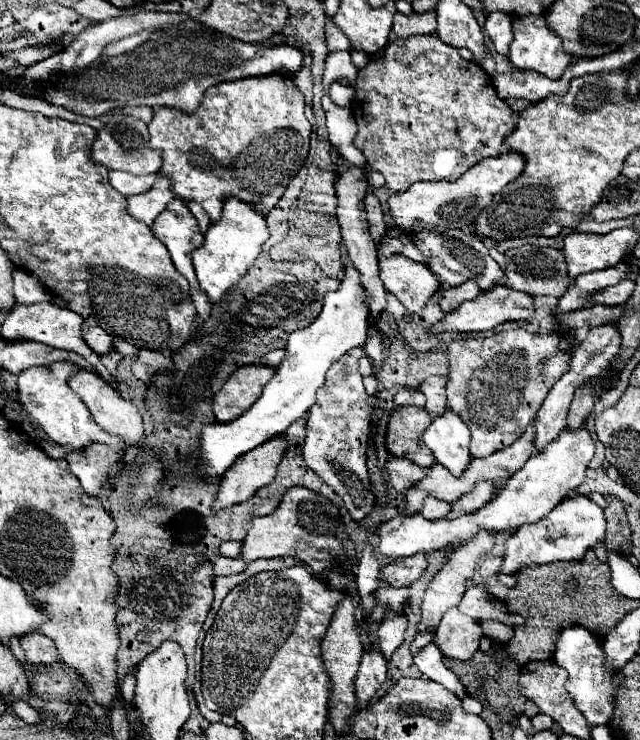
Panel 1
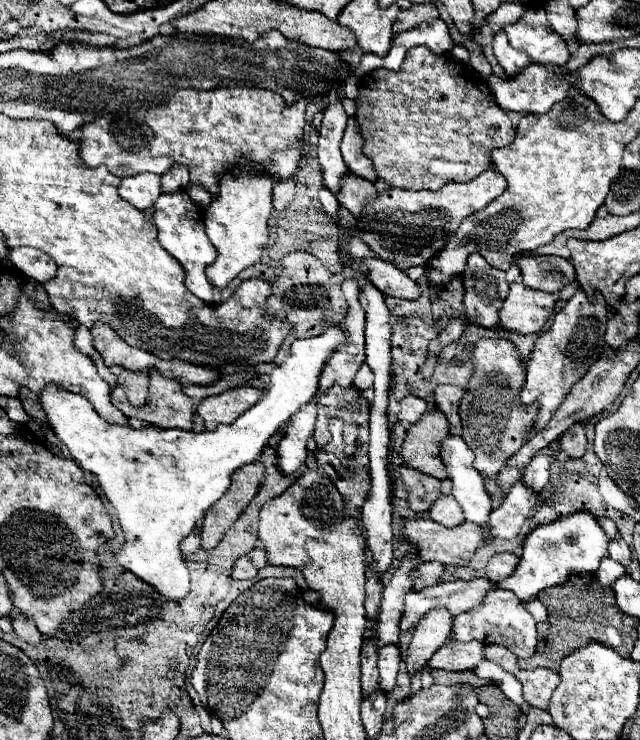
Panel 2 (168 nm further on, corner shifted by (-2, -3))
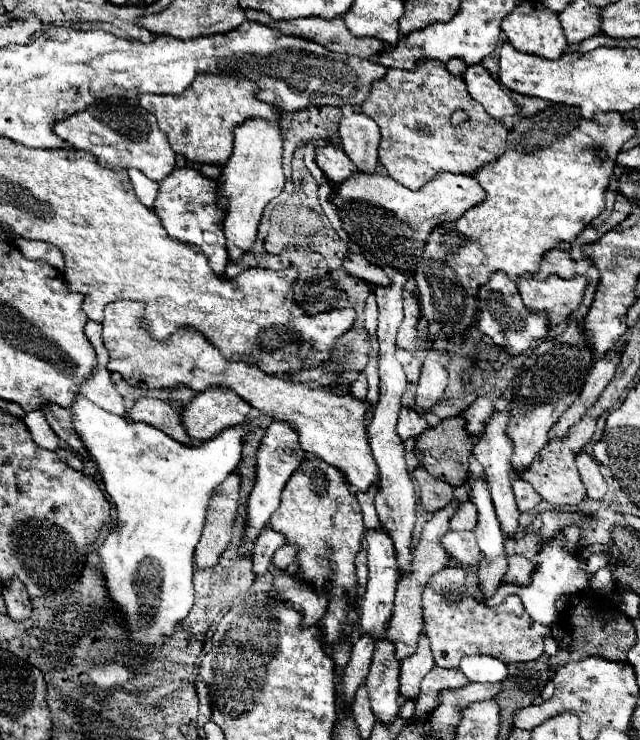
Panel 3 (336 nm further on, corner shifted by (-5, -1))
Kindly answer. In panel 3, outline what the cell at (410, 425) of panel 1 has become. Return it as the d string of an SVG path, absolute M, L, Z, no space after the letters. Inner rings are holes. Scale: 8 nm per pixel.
M445 418L437 426L427 428L419 438L415 438L415 456L419 458L419 464L435 478L441 478L449 482L451 486L465 484L467 468L469 468L469 454L473 452L473 442L469 440L469 434L465 432L465 418Z

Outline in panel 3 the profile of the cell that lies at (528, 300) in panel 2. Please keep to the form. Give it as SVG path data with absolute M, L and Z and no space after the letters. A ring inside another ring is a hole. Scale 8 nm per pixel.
M549 276L543 282L535 278L531 280L521 278L519 294L527 310L547 316L549 326L557 326L581 304L585 284L587 284L585 276L575 276L569 280Z

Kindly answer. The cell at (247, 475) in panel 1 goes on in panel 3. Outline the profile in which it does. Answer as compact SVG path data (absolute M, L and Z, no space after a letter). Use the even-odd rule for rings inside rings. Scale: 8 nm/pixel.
M233 472L227 476L227 480L219 486L215 496L211 498L203 536L195 548L197 568L215 566L225 548L229 546L239 508L239 490L241 490L241 476Z

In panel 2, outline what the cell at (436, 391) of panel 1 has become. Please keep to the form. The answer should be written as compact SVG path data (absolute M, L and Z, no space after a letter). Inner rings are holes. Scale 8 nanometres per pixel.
M438 386L434 390L434 400L436 400L436 408L440 412L446 414L448 422L452 428L460 426L460 414L458 414L458 406L460 400L464 398L464 390L458 386Z

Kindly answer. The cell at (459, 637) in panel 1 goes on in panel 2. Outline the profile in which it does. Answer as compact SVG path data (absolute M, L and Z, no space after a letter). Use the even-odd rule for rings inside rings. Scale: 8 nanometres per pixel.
M448 640L436 656L428 662L430 668L442 670L472 670L480 660L484 660L484 646L480 642L452 642Z

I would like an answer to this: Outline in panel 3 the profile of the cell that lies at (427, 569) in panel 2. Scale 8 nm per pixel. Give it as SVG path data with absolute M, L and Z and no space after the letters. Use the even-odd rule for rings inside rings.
M445 566L429 578L423 594L423 622L425 634L431 640L431 650L437 666L459 668L465 656L493 656L505 664L531 662L543 654L543 636L549 632L547 626L537 624L523 608L519 596L511 594L497 608L479 606L473 596L467 596L465 570Z

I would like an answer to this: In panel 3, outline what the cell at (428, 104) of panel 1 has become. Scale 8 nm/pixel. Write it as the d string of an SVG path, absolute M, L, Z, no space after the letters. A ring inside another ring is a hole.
M419 60L415 70L389 68L381 80L371 84L361 112L381 128L379 162L387 174L405 188L419 190L427 180L441 172L473 174L505 150L507 128L491 118L479 102L467 94L461 76L453 76L439 60ZM457 110L467 112L467 120L453 126L451 116Z

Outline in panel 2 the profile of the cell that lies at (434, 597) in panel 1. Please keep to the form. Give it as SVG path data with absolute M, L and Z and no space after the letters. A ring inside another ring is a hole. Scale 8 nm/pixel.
M434 610L430 612L412 632L412 640L406 652L406 670L412 678L416 672L420 672L428 660L434 656L434 652L444 646L452 630L452 616L448 612Z

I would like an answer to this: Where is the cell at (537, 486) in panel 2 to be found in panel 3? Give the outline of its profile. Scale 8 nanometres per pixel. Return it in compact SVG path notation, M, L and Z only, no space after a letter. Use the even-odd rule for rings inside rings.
M513 480L513 492L515 492L519 512L531 512L541 502L537 490L525 480Z

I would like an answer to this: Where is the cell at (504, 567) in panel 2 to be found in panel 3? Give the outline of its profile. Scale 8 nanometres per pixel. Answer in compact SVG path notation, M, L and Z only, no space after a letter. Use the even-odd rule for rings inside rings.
M509 556L507 558L509 562L509 568L507 568L507 574L503 576L503 582L513 582L513 584L527 584L531 580L531 572L535 568L535 564L531 560L527 560L525 556Z

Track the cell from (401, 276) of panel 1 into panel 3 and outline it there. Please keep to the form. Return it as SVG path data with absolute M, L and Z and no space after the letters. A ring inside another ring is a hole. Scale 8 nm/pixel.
M347 254L345 256L345 264L343 268L355 276L355 278L361 278L369 284L375 284L375 286L389 286L389 278L383 274L383 270L379 270L379 266L371 264L367 258L363 258L363 254Z

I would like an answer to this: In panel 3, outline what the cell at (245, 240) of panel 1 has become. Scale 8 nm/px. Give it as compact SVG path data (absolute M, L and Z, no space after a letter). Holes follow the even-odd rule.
M255 118L235 128L235 146L229 162L223 166L219 176L219 206L225 210L223 232L227 238L229 262L239 262L257 240L257 226L263 208L281 194L285 176L281 170L283 138L277 124Z

